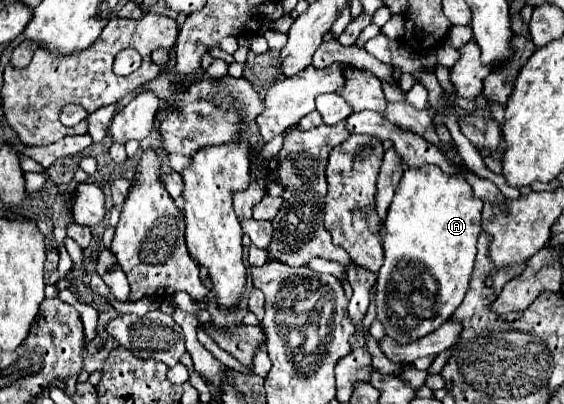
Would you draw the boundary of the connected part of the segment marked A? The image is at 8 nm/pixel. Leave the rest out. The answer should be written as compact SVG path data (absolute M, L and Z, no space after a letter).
M438 165L424 167L406 167L396 191L392 205L388 207L388 215L384 221L386 233L382 239L384 247L384 265L378 271L376 285L376 311L378 321L384 325L386 335L398 343L416 341L424 335L438 329L456 307L462 303L468 281L474 269L476 259L476 239L482 231L480 227L482 201L474 197L470 183L462 173L448 175Z

